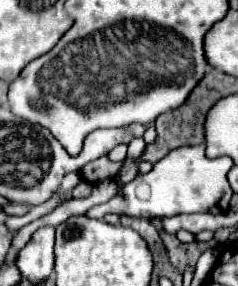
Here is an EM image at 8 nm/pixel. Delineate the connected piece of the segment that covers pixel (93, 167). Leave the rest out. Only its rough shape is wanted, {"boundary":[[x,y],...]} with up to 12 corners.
{"boundary":[[107,155],[87,163],[79,173],[97,185],[117,177],[123,161],[113,163]]}

